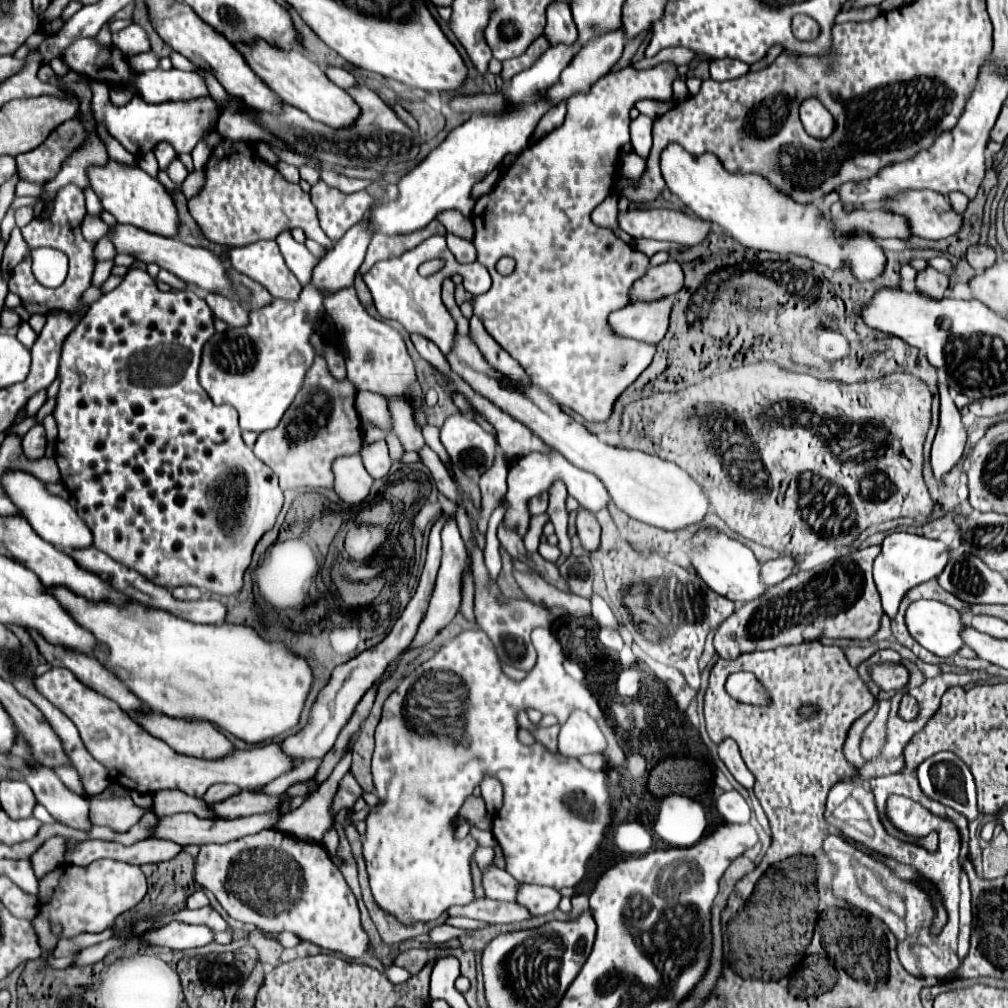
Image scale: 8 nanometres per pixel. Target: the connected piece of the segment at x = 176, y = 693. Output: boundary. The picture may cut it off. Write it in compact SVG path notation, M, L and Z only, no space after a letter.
M50 587L48 591L82 627L90 629L98 641L110 647L106 667L114 671L118 679L122 679L134 691L134 695L148 703L152 711L162 711L174 719L208 721L214 727L234 735L236 739L246 741L248 745L260 745L264 741L276 739L300 723L314 675L308 661L292 653L284 643L266 641L246 625L196 625L170 615L168 611L144 607L142 603L118 607L106 601L88 601L80 595L74 595L66 587Z

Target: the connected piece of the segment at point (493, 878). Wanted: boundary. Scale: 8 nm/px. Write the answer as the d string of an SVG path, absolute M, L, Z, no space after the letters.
M490 867L486 873L484 873L484 879L482 879L482 885L484 885L484 891L486 891L486 897L488 899L496 899L496 901L516 901L514 899L514 891L518 891L518 881L504 869L498 869L498 867Z

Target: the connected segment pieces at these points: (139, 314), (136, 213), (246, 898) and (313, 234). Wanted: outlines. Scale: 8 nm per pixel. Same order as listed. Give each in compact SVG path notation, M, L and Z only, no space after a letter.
M130 269L124 281L110 293L104 293L98 301L90 305L86 317L74 327L70 339L62 345L60 355L60 391L56 395L54 419L58 425L56 439L56 463L62 475L62 485L74 495L76 511L80 519L90 527L94 535L94 547L110 555L114 561L126 565L128 569L138 571L148 581L166 587L172 591L174 587L194 585L202 591L210 591L216 595L234 595L244 585L244 573L252 561L252 553L260 537L274 527L274 521L282 509L284 497L278 487L278 477L270 467L266 467L242 441L242 433L238 427L238 413L230 405L214 405L210 395L206 395L204 387L198 383L198 367L202 357L202 347L206 339L214 335L214 313L194 291L160 291L154 279L142 269Z
M110 161L106 167L90 167L88 177L104 209L112 213L118 219L118 223L134 225L138 229L144 229L148 233L156 233L162 237L178 237L180 217L172 195L166 191L166 187L158 179L146 175L140 167L128 167L128 165Z
M264 829L232 843L202 845L194 863L194 881L212 891L228 915L236 921L260 927L264 931L290 931L302 941L310 941L328 951L338 951L350 959L362 957L370 949L370 939L360 923L360 911L354 893L346 885L340 869L330 861L324 845L298 843L290 835Z
M222 139L206 163L204 177L206 183L202 191L188 201L188 209L210 241L240 247L260 239L276 239L282 231L300 227L308 239L314 239L322 247L332 245L332 239L328 239L318 225L310 195L262 161L252 141Z

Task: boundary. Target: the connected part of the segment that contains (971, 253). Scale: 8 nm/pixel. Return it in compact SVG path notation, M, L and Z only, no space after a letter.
M974 245L974 247L968 249L966 257L968 257L968 263L970 263L978 273L982 273L986 267L992 267L994 261L998 259L998 257L996 257L996 251L994 251L990 245Z

